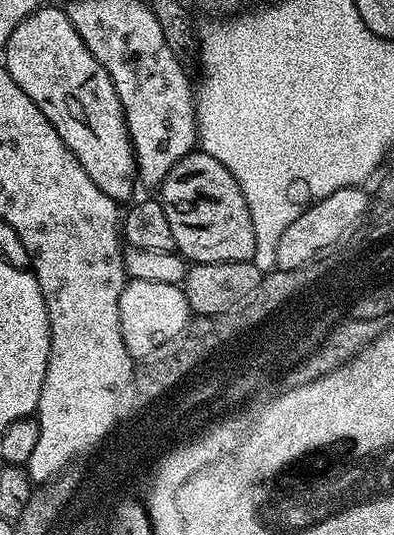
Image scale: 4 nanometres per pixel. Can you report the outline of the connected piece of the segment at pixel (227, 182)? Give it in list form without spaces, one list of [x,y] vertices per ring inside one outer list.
[[[201,148],[195,149],[184,160],[180,160],[168,172],[160,187],[160,201],[164,208],[164,216],[168,216],[168,225],[172,228],[172,240],[177,253],[191,263],[196,262],[248,262],[254,257],[256,236],[252,228],[252,216],[248,212],[248,204],[244,200],[244,192],[240,192],[240,184],[216,160],[208,156]]]

